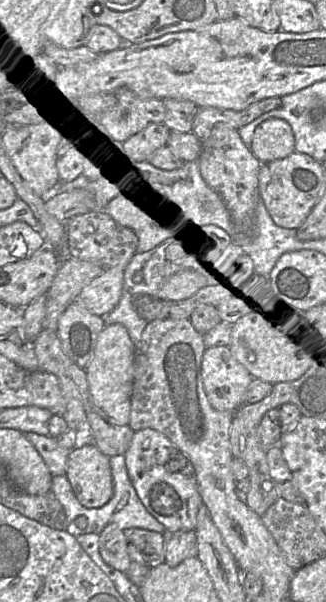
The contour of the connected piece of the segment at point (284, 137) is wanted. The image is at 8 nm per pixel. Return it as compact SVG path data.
M268 119L259 124L249 146L261 164L283 159L295 151L293 131L283 119Z

